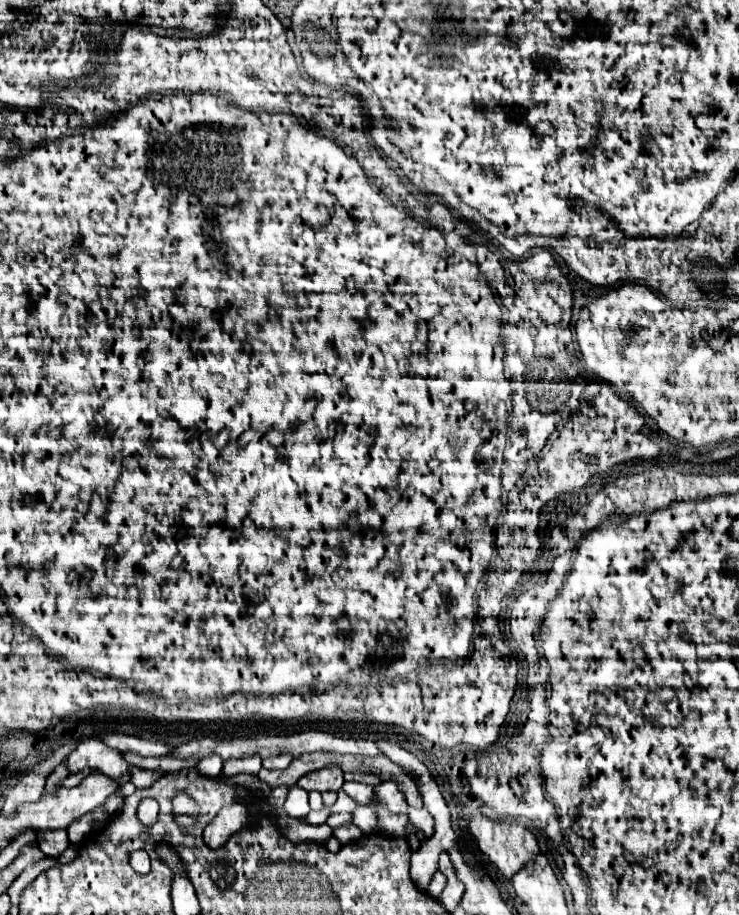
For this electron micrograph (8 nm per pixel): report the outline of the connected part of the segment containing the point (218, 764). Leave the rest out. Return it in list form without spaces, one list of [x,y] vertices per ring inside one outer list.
[[[208,755],[200,759],[194,769],[206,777],[218,777],[218,773],[222,773],[222,759],[218,755]]]

